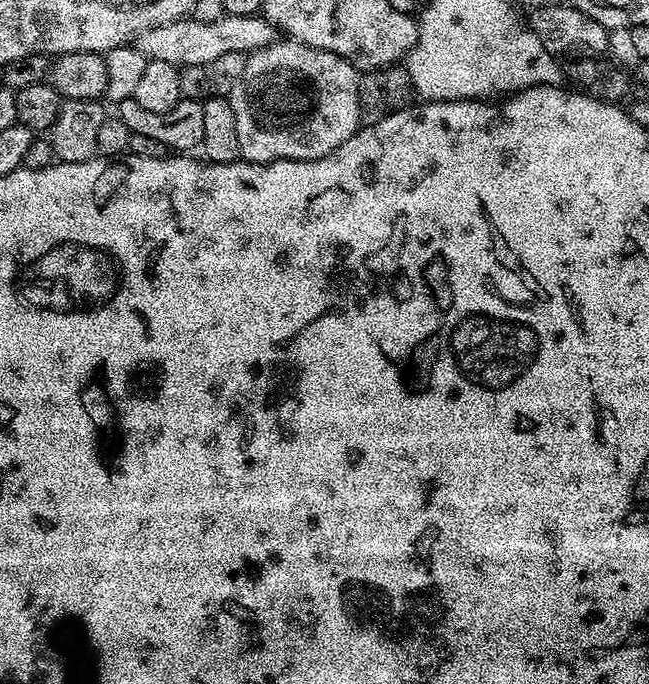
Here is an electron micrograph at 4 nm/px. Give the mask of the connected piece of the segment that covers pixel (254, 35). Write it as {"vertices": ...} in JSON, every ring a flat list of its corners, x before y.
{"vertices":[[225,14,218,22,198,22,185,18,178,22,166,22,166,26,154,26,154,30,146,30,134,42,143,56,149,60,165,60,175,64,177,68,198,66,198,62,210,62,221,54,251,54,259,48,275,44,278,30,263,14,255,16,229,16]]}

